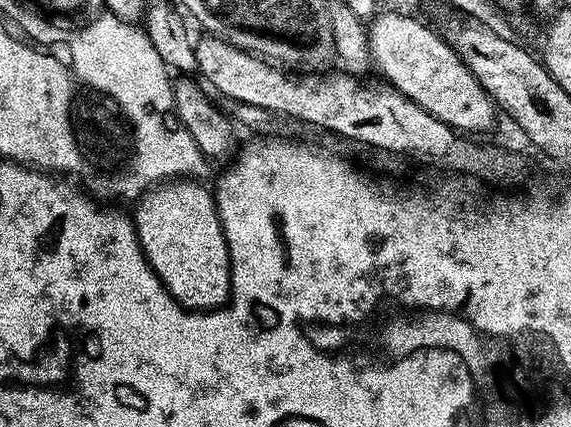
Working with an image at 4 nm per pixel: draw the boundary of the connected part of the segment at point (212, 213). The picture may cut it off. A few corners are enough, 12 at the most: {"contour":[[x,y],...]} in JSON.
{"contour":[[174,178],[134,208],[140,248],[191,311],[231,297],[213,193]]}

